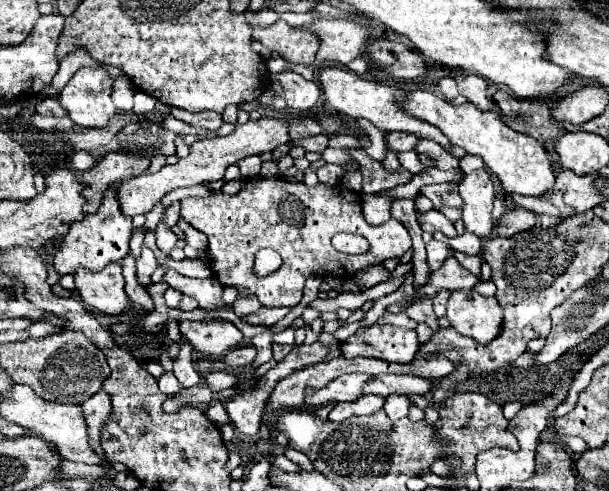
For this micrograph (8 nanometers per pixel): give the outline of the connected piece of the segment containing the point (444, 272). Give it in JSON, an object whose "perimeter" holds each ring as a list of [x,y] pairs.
{"perimeter":[[[449,257],[443,261],[439,271],[433,271],[429,275],[427,285],[421,291],[417,291],[413,297],[435,297],[439,289],[449,289],[449,291],[471,289],[481,281],[483,281],[481,277],[465,271],[465,267],[461,267],[455,257]]]}

